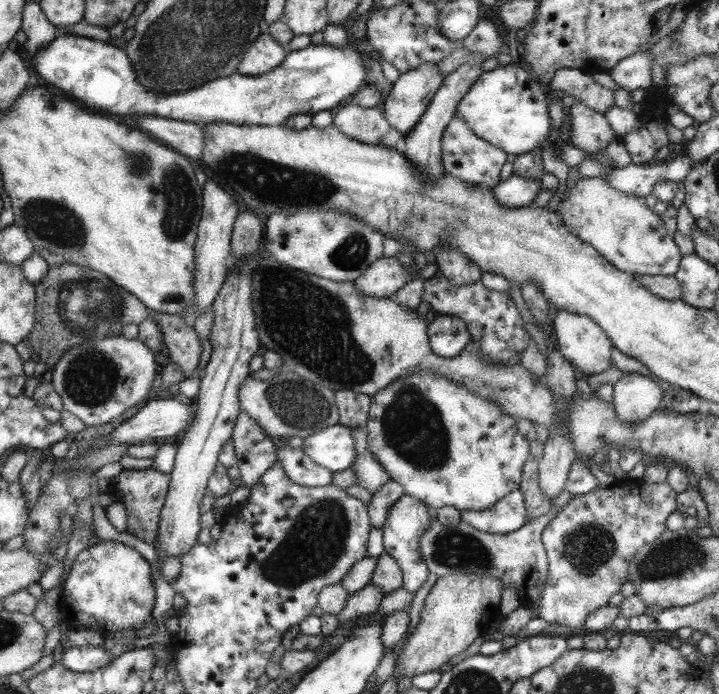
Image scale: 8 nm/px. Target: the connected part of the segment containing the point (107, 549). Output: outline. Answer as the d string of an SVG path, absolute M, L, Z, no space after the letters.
M103 541L102 543L97 543L96 545L94 544L82 549L73 560L69 568L69 573L65 576L65 580L62 583L61 596L63 599L63 606L65 606L66 610L61 615L61 619L66 623L67 630L89 629L97 630L101 634L114 633L116 630L139 629L143 626L149 626L152 619L150 612L153 608L153 586L151 586L151 576L149 576L149 564L147 564L133 548L123 545L123 543L120 542Z

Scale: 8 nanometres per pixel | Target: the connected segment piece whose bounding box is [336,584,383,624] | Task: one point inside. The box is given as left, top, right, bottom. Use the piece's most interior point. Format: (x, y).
(364, 602)

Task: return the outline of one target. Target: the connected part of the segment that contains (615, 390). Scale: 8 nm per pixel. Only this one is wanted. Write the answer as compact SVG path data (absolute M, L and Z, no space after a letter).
M623 372L612 386L612 403L618 421L638 425L661 405L661 389L655 381L637 372Z

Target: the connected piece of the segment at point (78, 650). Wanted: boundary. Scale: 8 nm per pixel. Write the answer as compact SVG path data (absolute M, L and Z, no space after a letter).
M102 644L81 645L64 648L60 662L70 671L80 673L103 668L111 659Z

